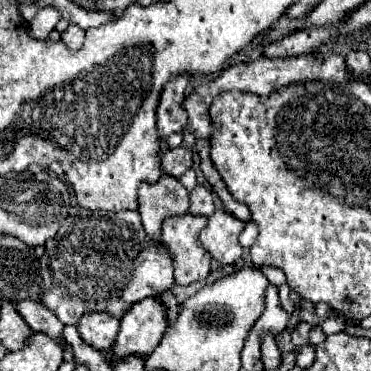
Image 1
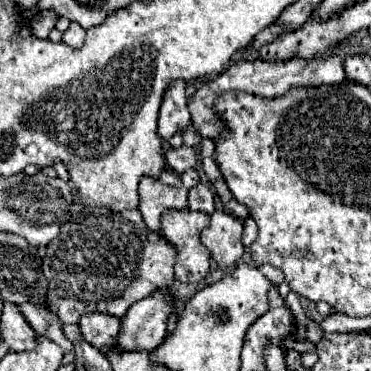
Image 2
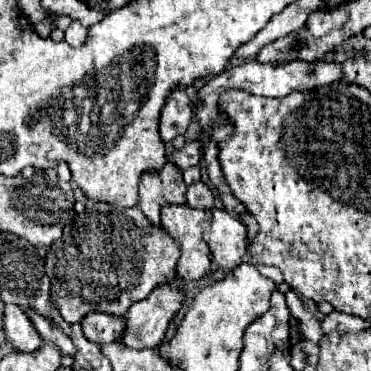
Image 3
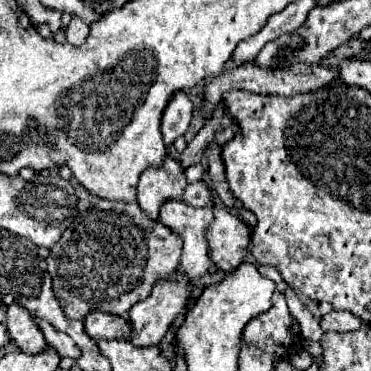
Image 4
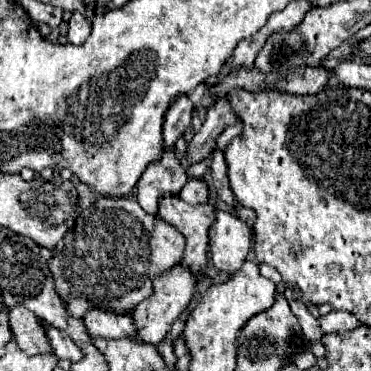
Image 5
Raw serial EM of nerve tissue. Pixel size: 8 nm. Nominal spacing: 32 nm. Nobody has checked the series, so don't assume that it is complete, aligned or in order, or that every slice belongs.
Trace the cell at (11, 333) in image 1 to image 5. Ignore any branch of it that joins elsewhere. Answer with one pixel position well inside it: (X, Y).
(26, 328)

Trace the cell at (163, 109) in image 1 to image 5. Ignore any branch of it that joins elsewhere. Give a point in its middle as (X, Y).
(178, 119)

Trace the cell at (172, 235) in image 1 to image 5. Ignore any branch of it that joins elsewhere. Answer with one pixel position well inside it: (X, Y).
(193, 222)

